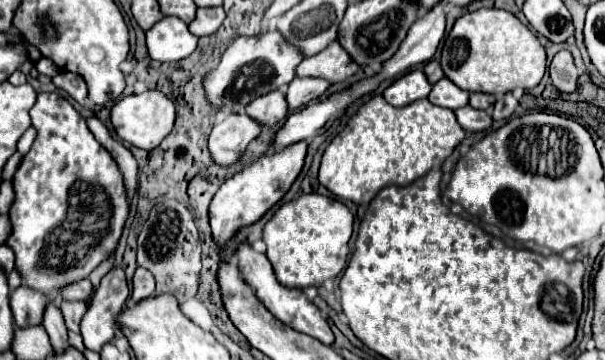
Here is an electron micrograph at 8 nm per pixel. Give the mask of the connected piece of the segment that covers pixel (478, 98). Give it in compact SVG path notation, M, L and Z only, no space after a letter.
M470 93L470 105L474 109L484 109L484 111L490 111L492 105L494 105L496 97L494 95L488 95L488 93Z

